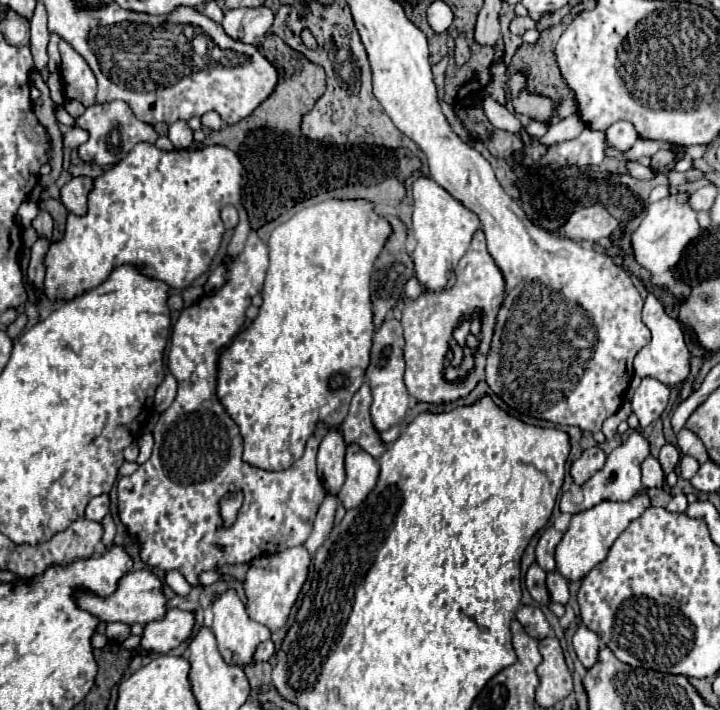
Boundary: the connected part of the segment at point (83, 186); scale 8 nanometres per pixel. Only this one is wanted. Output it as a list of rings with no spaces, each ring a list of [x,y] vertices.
[[[71,178],[61,188],[61,202],[67,206],[71,214],[83,216],[87,214],[87,196],[93,190],[91,178]]]

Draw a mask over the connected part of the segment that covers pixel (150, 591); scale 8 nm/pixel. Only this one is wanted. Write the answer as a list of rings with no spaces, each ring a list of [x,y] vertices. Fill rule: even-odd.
[[[147,568],[143,570],[131,570],[127,572],[119,584],[117,590],[111,596],[97,596],[89,590],[77,590],[75,592],[75,600],[77,606],[89,614],[93,614],[95,618],[99,618],[101,622],[125,622],[125,624],[147,624],[153,620],[159,620],[165,616],[167,606],[165,606],[165,594],[163,594],[163,584],[161,580]]]

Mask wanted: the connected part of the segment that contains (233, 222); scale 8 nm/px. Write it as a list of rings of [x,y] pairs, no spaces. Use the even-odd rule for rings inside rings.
[[[225,206],[225,208],[221,210],[221,220],[225,222],[225,228],[227,228],[227,230],[235,228],[235,226],[237,226],[237,222],[239,222],[237,208],[235,208],[235,206]]]

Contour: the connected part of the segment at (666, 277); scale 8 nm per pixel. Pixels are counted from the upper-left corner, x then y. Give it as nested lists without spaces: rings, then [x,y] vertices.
[[[669,194],[667,198],[649,204],[647,216],[641,226],[631,234],[631,248],[637,264],[651,272],[651,284],[663,290],[669,290],[671,296],[687,298],[691,294],[691,286],[677,278],[677,266],[683,258],[683,250],[689,246],[693,238],[699,234],[697,214],[687,206],[687,194]]]

